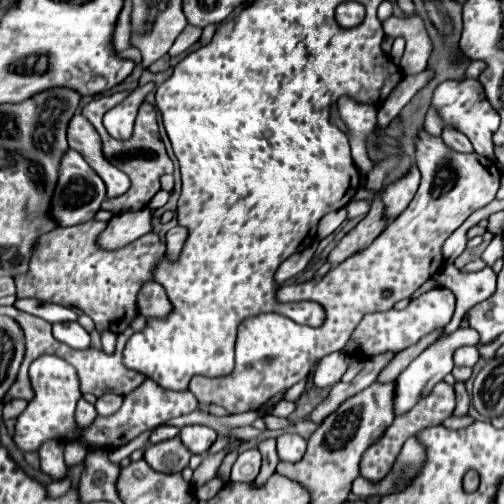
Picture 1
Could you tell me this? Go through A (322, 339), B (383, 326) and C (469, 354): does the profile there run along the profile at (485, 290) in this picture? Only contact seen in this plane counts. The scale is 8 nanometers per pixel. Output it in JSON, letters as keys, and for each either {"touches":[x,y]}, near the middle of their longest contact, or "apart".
{"A":{"touches":[438,271]},"B":{"touches":[455,299]},"C":"apart"}

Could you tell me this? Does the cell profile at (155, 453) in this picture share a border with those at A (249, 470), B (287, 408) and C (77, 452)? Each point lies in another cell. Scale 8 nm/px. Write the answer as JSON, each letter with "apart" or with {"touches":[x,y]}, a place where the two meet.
{"A":"apart","B":"apart","C":"apart"}

